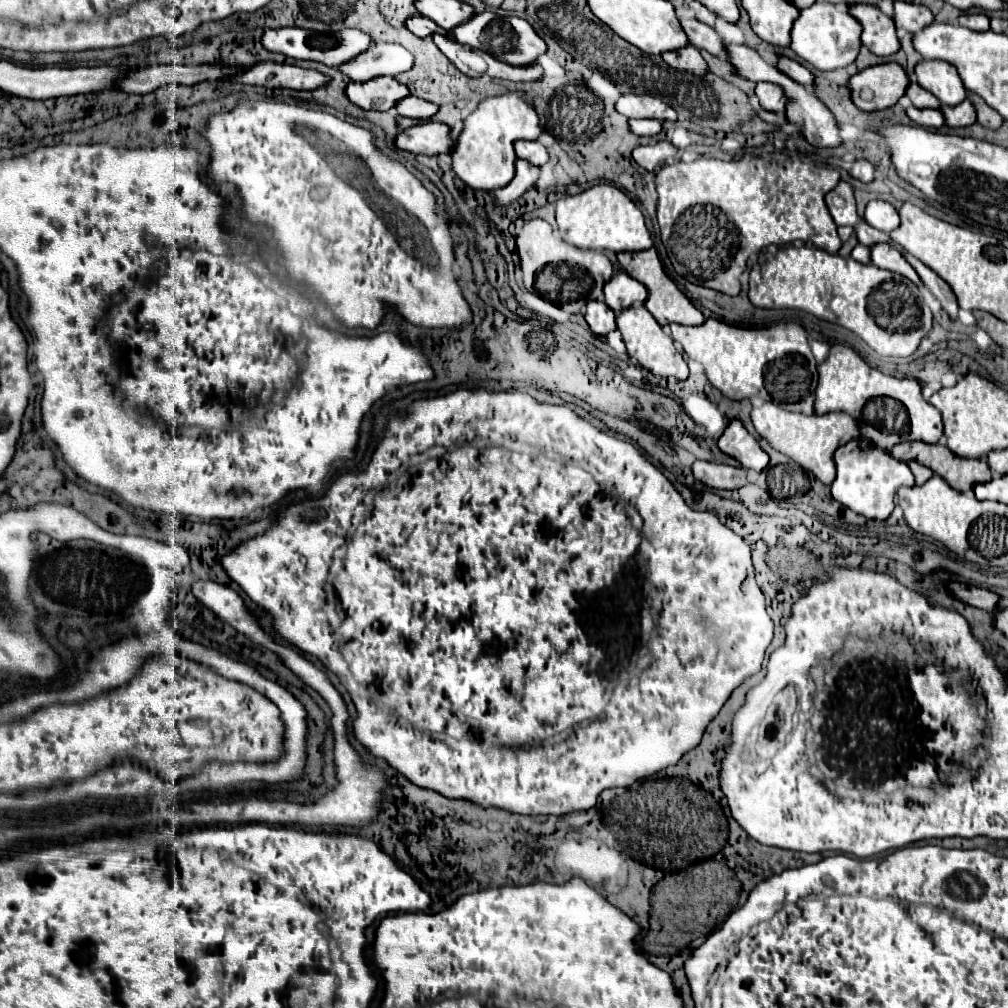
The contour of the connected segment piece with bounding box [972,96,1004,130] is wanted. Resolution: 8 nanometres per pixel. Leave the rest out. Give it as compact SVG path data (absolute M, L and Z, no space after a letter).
M972 96L972 102L976 104L976 110L978 110L978 122L984 126L984 128L990 128L990 130L996 130L1004 118L994 110L990 108L988 104L984 104L984 100L980 100L978 96Z

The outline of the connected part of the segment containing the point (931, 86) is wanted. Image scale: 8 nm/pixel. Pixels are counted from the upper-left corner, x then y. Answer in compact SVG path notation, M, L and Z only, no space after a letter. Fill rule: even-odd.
M922 60L916 64L918 84L932 92L942 106L958 106L966 98L966 88L958 70L944 60Z

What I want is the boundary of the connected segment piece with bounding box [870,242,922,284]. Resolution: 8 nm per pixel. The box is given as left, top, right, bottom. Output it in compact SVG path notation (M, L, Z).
M886 242L874 244L870 248L870 258L872 258L872 264L874 266L884 268L884 270L890 270L890 272L900 272L902 276L908 276L914 284L922 284L918 280L916 270L908 264L908 260L902 256L902 252L896 250L896 248L892 248L892 246L886 246Z

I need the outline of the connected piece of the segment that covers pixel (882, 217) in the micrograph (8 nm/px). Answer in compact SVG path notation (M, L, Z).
M872 200L872 202L868 202L866 212L864 212L864 220L872 228L876 228L880 232L886 232L886 234L900 226L898 210L890 202L886 202L886 200Z

